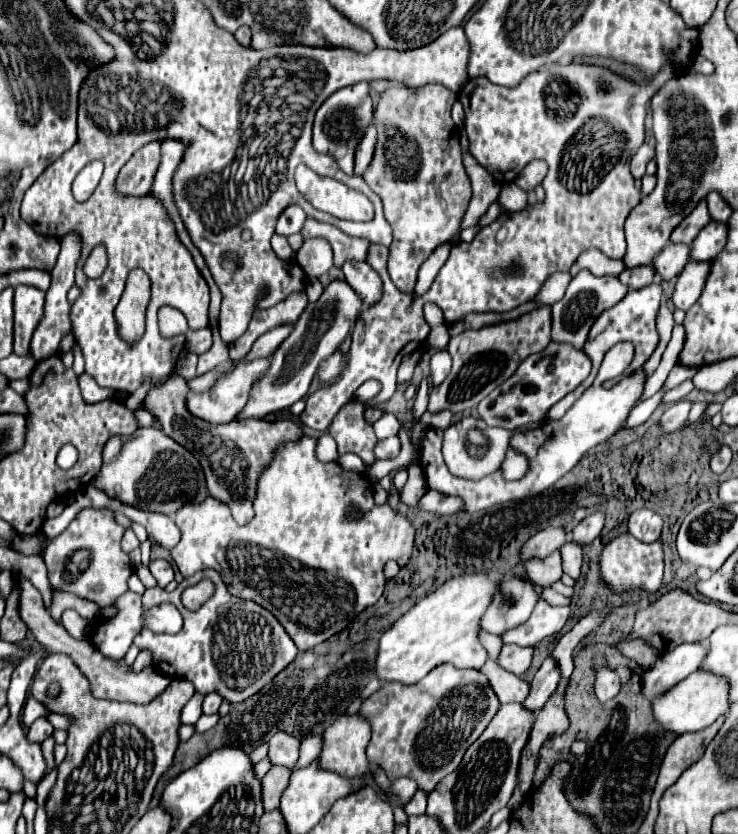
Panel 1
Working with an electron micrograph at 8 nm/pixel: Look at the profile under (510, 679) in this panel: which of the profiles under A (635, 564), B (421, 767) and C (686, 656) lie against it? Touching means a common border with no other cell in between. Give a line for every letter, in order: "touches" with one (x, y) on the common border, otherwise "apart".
A: apart
B: touches (491, 685)
C: apart

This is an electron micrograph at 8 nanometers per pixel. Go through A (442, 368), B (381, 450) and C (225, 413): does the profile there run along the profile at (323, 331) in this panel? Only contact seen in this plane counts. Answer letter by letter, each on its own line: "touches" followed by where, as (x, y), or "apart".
A: apart
B: apart
C: touches (253, 388)

